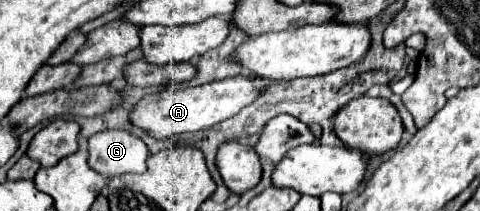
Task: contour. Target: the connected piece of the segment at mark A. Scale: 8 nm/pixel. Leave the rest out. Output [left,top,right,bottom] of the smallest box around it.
[130,75,266,139]

